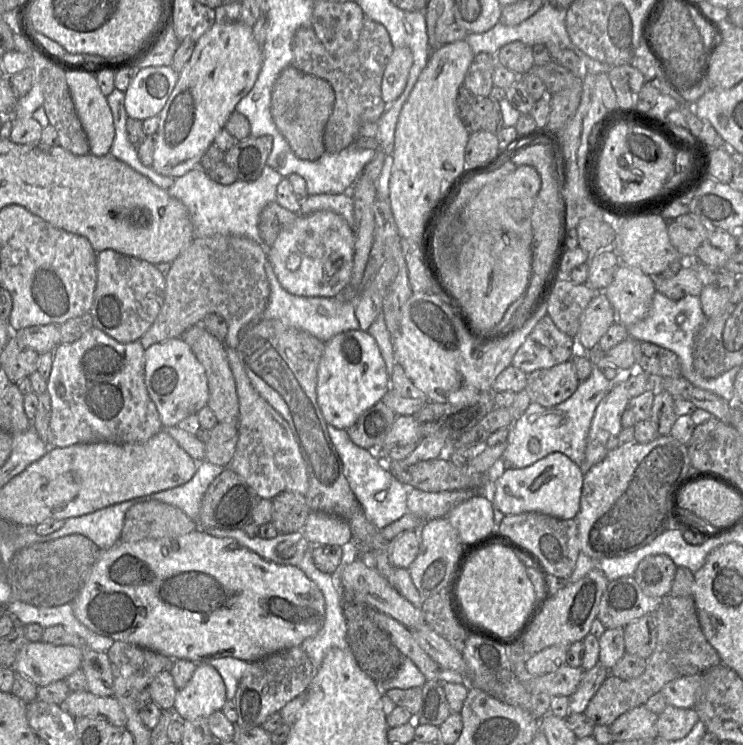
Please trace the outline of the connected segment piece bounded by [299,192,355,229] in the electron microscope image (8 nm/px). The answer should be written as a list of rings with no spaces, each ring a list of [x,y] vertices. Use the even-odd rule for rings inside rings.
[[[351,193],[309,195],[301,202],[301,215],[308,215],[319,211],[330,211],[342,216],[347,224],[354,229],[354,202]]]

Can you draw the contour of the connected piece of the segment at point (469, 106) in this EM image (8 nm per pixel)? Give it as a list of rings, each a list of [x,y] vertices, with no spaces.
[[[463,85],[457,94],[456,111],[469,135],[477,132],[496,134],[504,127],[499,101],[475,95]]]

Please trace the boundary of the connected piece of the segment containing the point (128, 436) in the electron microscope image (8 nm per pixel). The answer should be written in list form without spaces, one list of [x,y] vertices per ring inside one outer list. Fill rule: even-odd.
[[[96,327],[72,343],[61,343],[53,352],[47,383],[51,399],[49,446],[142,443],[161,431],[160,415],[145,385],[144,354],[140,341],[120,343]]]

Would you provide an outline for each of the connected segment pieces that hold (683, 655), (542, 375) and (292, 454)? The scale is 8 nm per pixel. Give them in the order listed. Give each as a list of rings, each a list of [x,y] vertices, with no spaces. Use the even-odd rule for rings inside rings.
[[[664,596],[654,612],[654,619],[657,642],[653,653],[646,659],[644,672],[637,678],[628,680],[613,675],[605,679],[583,712],[594,725],[611,726],[625,712],[646,704],[647,700],[660,692],[667,683],[684,676],[703,674],[721,663],[717,651],[703,634],[691,596]]]
[[[569,360],[527,374],[525,390],[531,402],[552,407],[568,399],[579,383],[575,366]]]
[[[226,347],[239,399],[239,439],[229,465],[261,499],[286,491],[306,495],[309,477],[305,461],[288,422],[252,386],[236,349]]]

